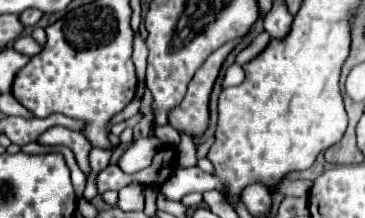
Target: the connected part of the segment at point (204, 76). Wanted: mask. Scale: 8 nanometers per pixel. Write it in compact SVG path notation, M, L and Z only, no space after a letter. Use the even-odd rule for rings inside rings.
M238 40L218 48L194 74L188 84L188 94L178 108L174 108L168 118L176 130L184 130L190 136L198 136L208 126L208 98L212 84L218 76L218 70L226 58L226 54L236 46Z

